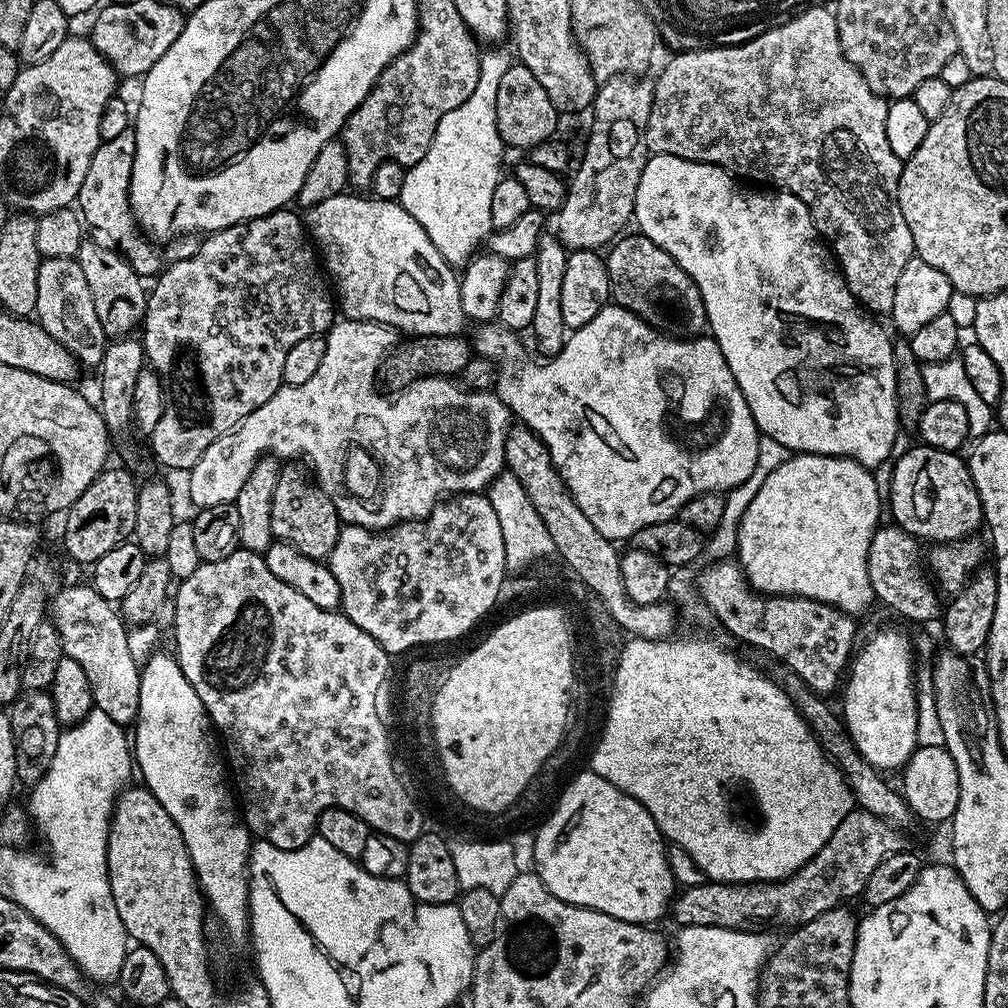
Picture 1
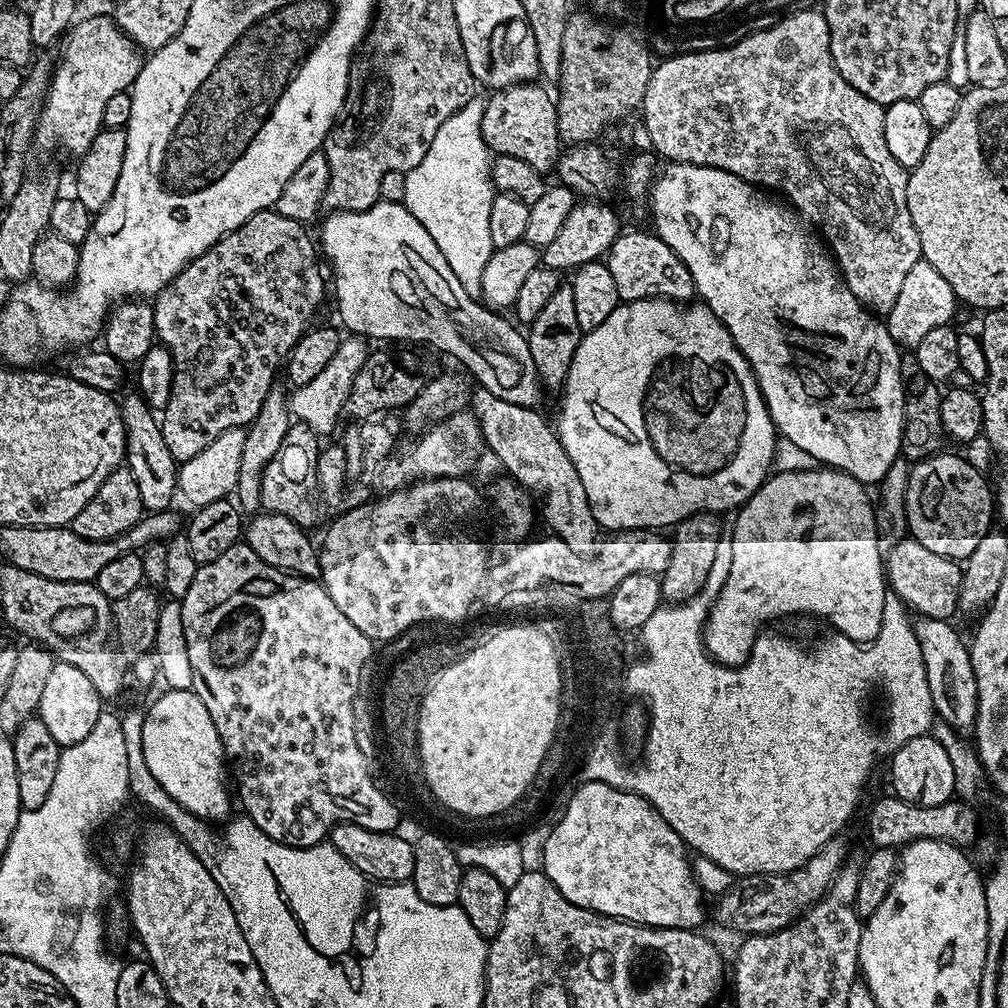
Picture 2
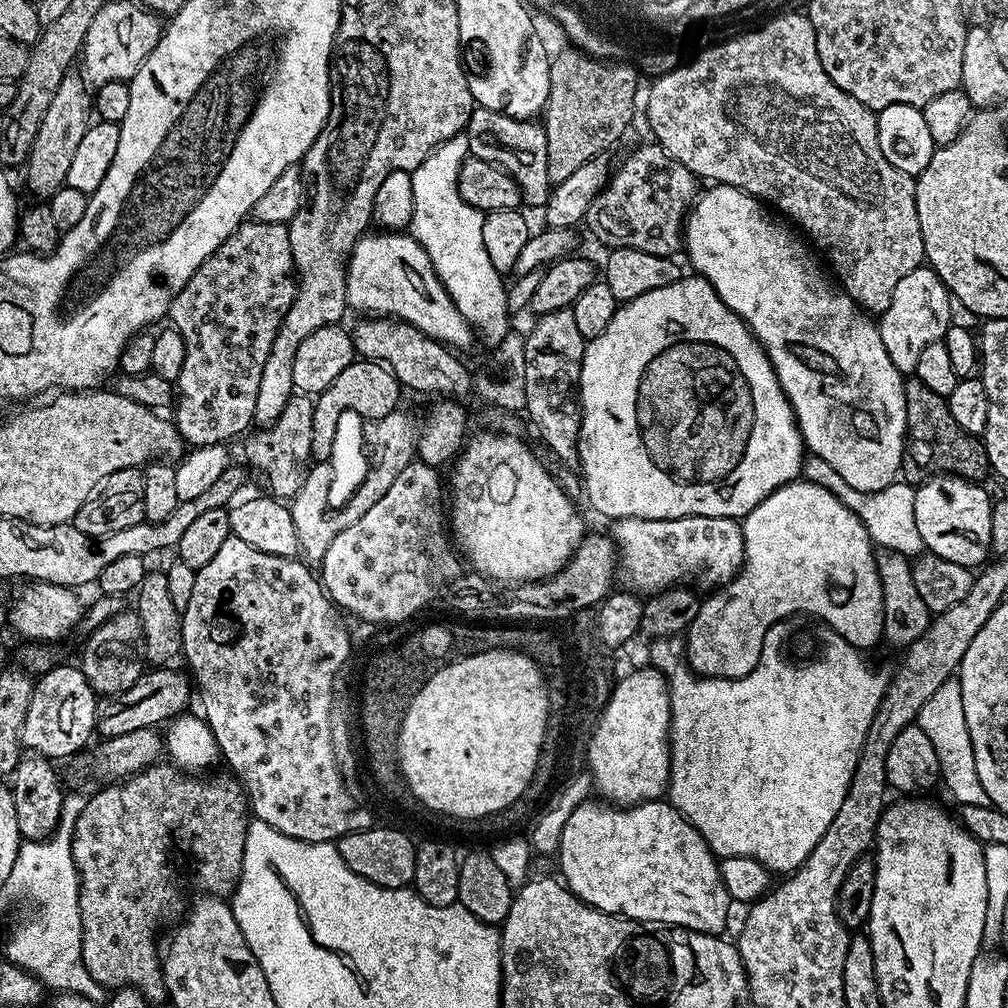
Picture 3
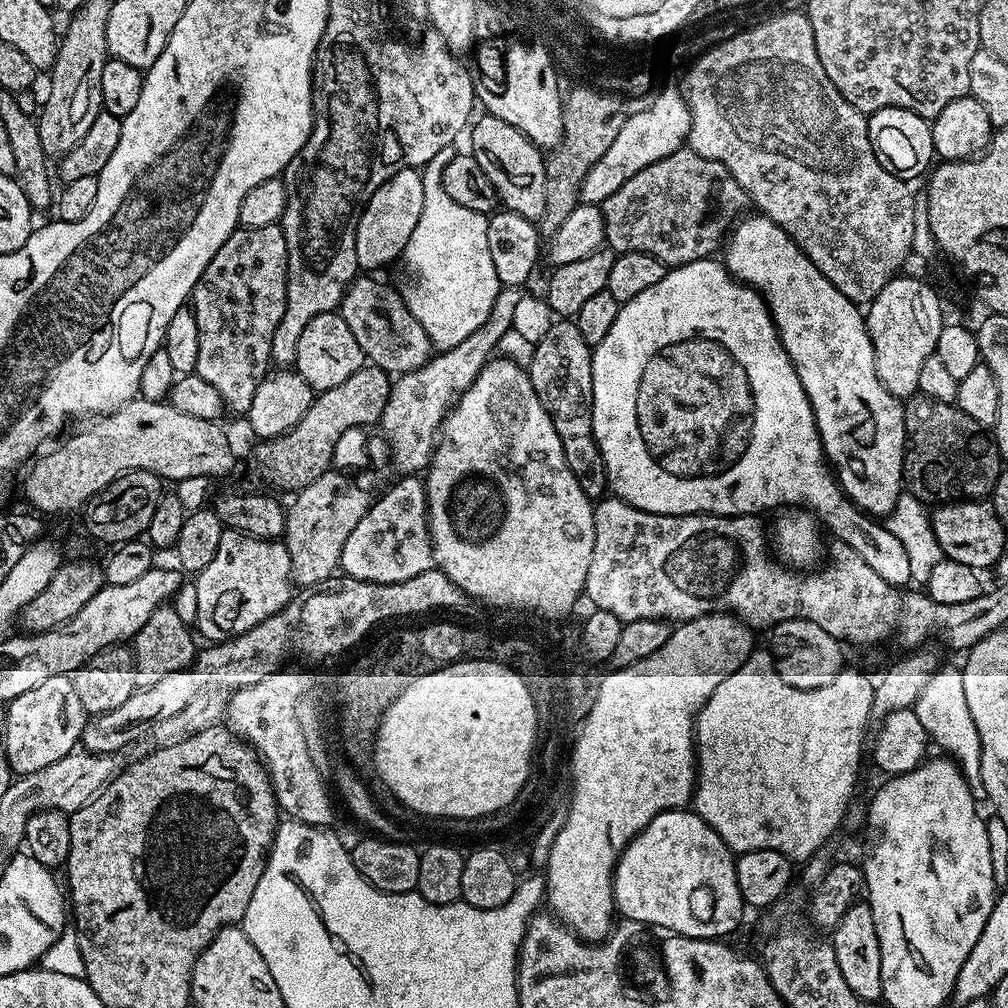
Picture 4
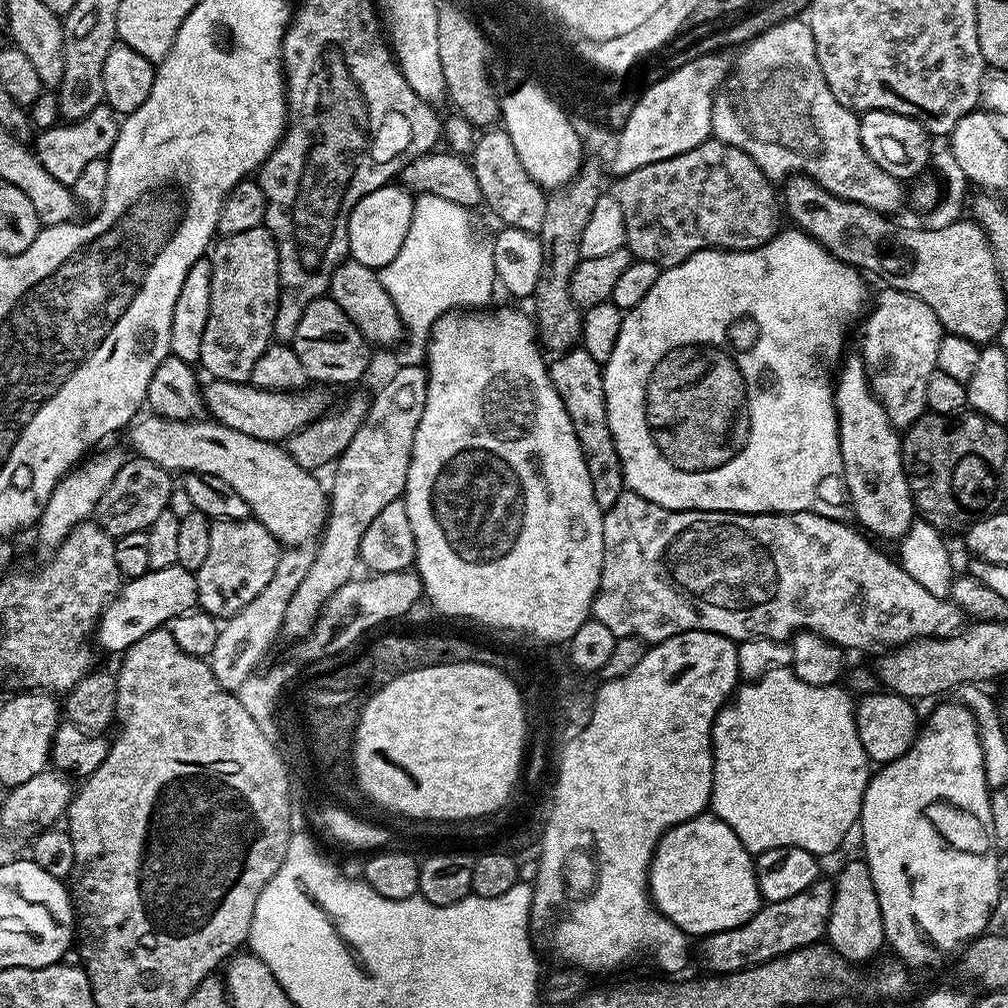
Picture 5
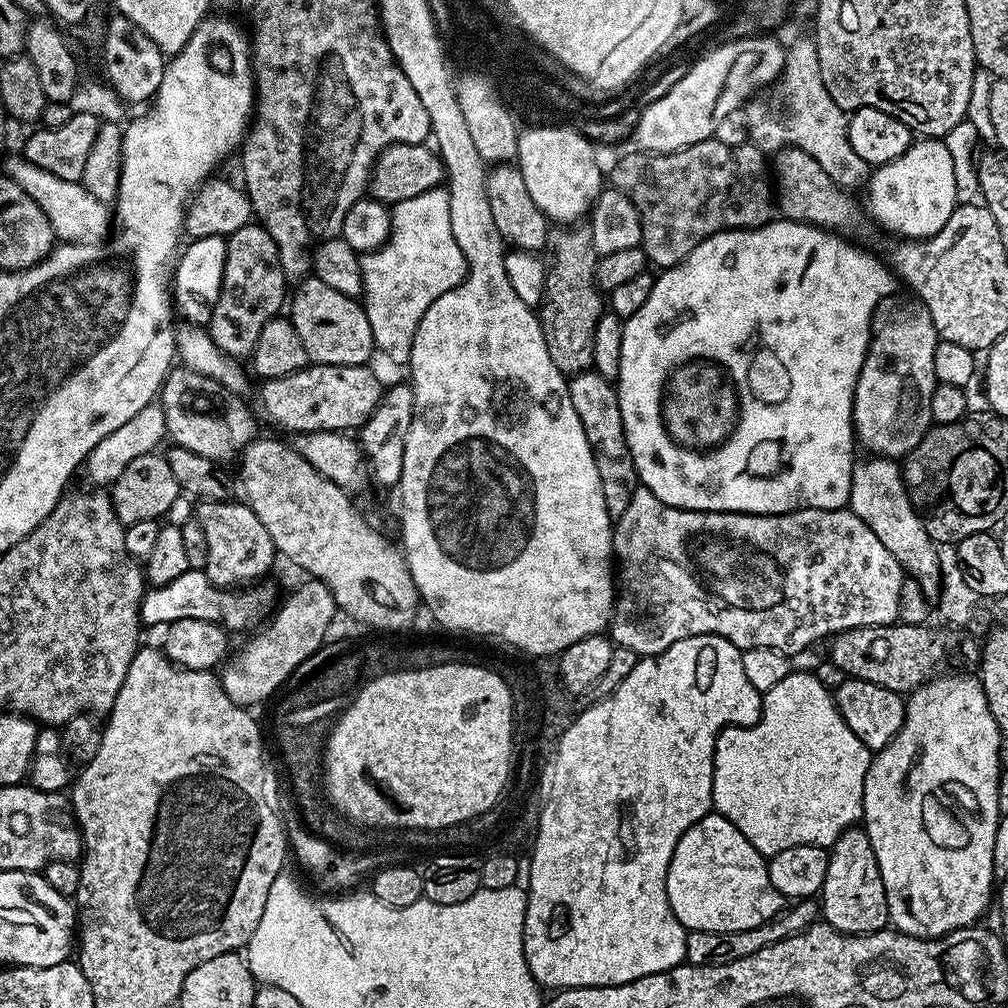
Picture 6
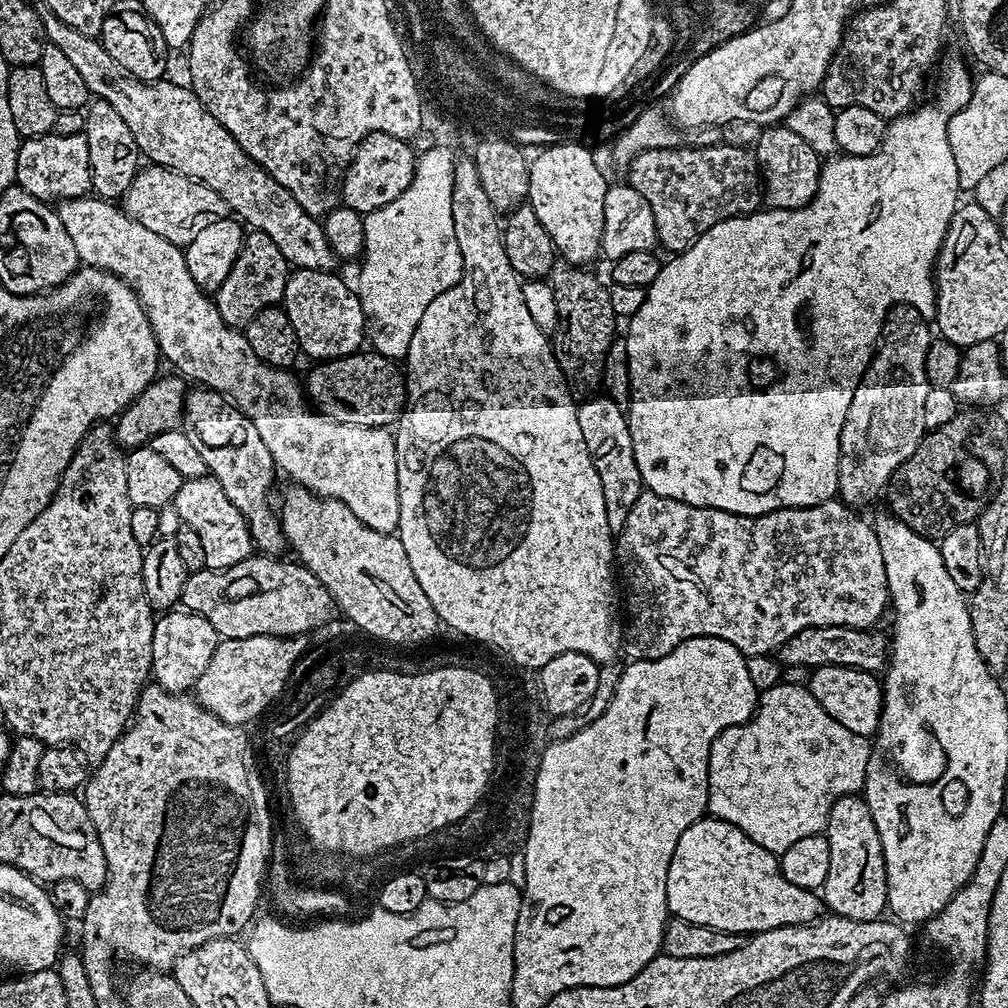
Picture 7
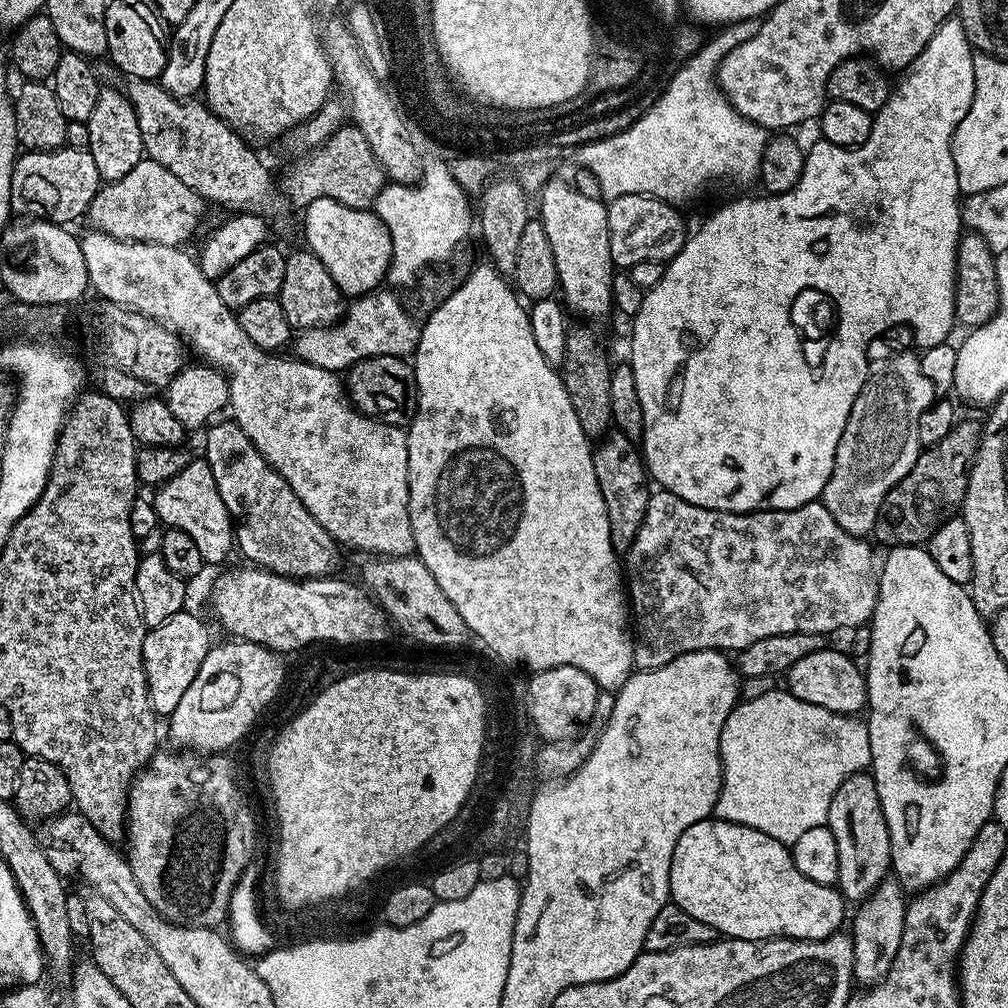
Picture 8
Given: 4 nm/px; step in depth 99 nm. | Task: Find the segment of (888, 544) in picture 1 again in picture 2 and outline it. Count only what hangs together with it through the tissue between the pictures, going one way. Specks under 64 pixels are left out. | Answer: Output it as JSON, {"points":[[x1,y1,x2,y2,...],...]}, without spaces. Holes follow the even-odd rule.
{"points":[[909,538,898,542,898,546,894,546,888,551,884,571,891,595,895,599,897,596,905,604,901,604,905,609,911,610,913,613,915,613,914,611,920,612,916,614,923,618,938,618,947,621,953,619,952,615,957,615,960,606,960,587,962,586,962,568,957,561,946,558,942,554,934,554,934,550,926,550,926,546]]}

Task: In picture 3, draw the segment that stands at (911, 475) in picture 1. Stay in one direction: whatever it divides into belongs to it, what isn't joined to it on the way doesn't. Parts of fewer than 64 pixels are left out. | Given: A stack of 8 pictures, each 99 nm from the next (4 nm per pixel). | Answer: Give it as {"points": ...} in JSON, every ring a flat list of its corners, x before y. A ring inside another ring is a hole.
{"points":[[937,474,916,488,914,522,918,522,918,534,922,534,924,547,931,555,958,562,958,566,970,569,975,569,976,564,983,565,989,559,992,552,990,514,994,500,988,497,984,486,962,476]]}

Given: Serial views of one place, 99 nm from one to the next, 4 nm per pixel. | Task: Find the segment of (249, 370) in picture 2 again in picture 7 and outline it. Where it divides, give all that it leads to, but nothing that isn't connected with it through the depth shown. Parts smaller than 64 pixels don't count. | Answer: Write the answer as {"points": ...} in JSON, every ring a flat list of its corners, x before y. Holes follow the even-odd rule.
{"points":[[249,231,244,237,238,258,234,258,234,266,230,266,226,274,226,282,222,282,214,294,214,303,218,314,222,314,222,322,231,328,243,330,254,314,277,307,284,299,289,271,290,265,286,258,282,258,282,250,274,246,274,241,266,234]]}

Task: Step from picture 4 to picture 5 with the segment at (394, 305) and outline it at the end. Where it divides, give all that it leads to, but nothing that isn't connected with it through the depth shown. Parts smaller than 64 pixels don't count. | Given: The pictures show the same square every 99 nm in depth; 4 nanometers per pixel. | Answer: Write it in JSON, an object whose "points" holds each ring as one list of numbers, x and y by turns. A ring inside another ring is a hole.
{"points":[[351,258,344,260,334,270,328,292,330,298,338,302,338,306,342,306,346,318,350,318,354,326,358,326,369,345,381,344,382,347,388,348,391,344,399,345,405,339,404,323,394,302,390,302,390,294,386,294,386,286,382,286,377,269,362,266]]}

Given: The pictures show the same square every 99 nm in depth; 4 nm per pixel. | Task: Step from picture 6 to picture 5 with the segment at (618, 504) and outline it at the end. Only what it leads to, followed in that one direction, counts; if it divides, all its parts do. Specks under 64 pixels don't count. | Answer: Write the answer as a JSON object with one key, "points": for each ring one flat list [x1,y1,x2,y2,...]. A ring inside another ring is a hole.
{"points":[[577,346,570,352,559,353,553,360,556,361,551,361,548,373,552,379,552,385,558,390,570,414,574,434,582,446,582,454,590,470,590,486,594,486,594,502,598,502,601,512,608,512,610,506,618,502,618,498,626,489,622,462,618,458,618,450,614,446,614,438,610,434,608,425,602,365,594,362,594,358,586,354,583,346]]}

